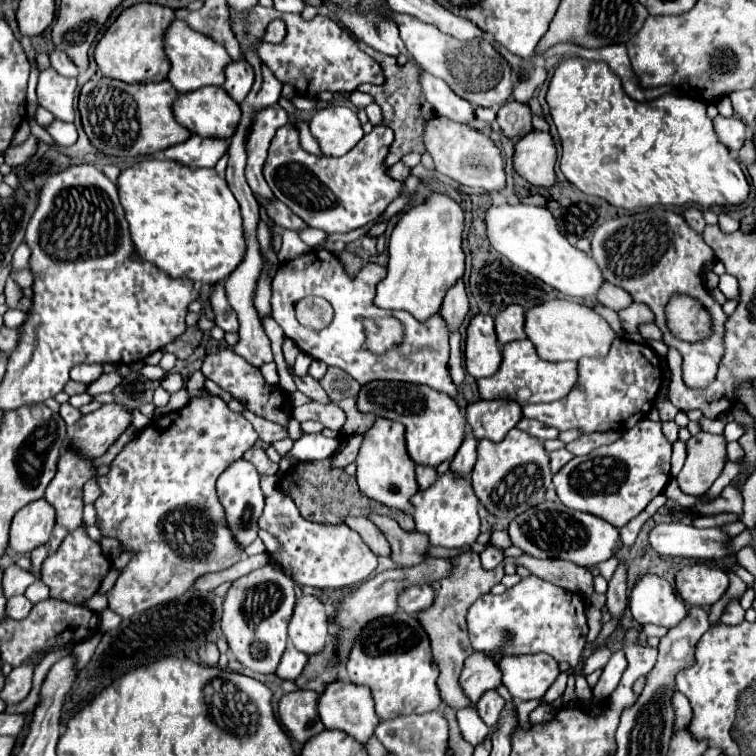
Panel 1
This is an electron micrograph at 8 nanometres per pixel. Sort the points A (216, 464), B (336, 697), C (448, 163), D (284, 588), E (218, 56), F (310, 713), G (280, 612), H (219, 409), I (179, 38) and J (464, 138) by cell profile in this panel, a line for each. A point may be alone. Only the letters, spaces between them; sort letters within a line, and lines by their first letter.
A H
B
C J
D G
E I
F

